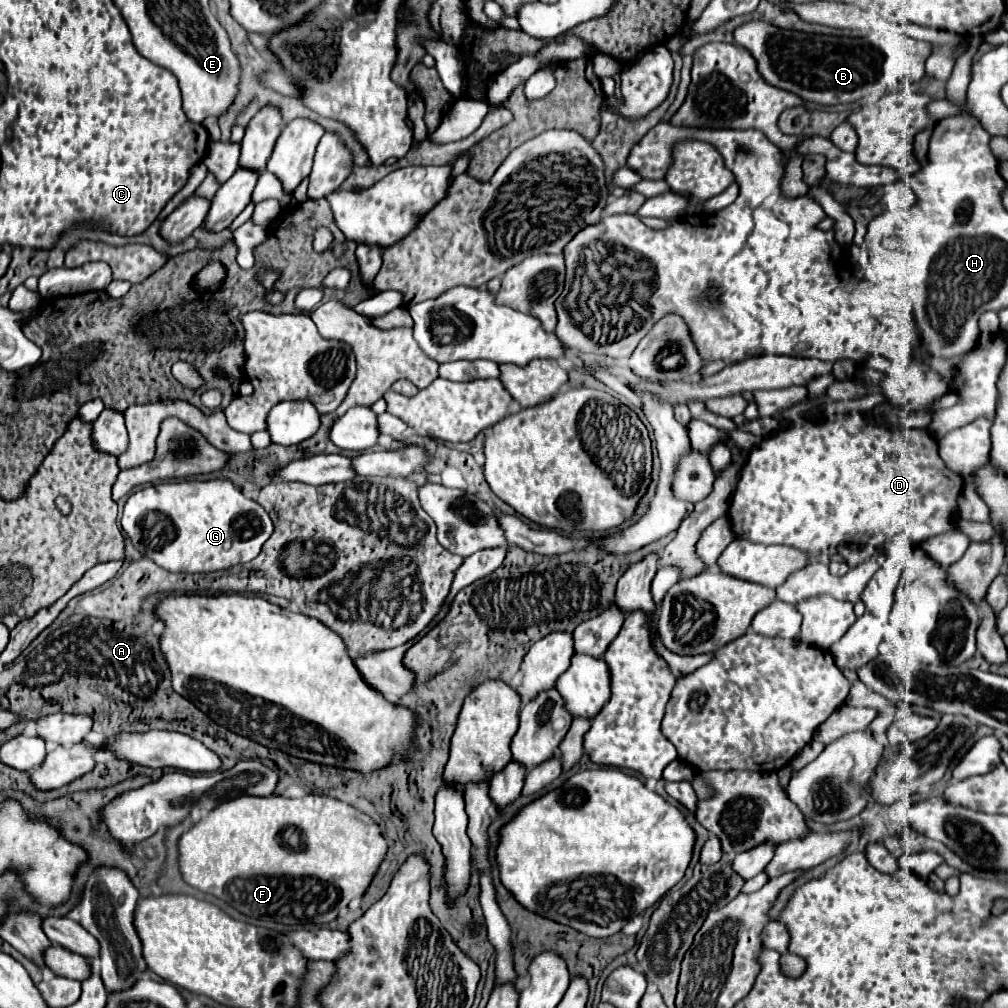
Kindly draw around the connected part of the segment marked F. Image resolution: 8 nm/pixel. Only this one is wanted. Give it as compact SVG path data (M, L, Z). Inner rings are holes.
M239 796L211 810L181 836L179 866L187 884L225 900L247 916L289 926L327 924L333 922L353 898L361 898L367 892L387 848L387 840L371 816L329 796Z

